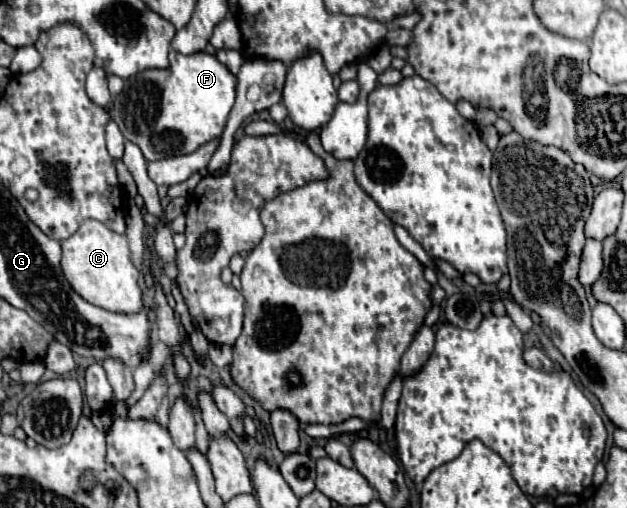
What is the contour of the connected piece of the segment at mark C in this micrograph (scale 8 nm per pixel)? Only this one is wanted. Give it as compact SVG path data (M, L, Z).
M88 219L86 223L82 223L82 227L70 239L62 241L62 271L68 279L68 283L72 285L72 289L92 305L98 305L108 311L120 311L120 313L136 313L142 309L142 291L138 287L140 273L132 263L128 239L124 235L114 233L100 221Z

